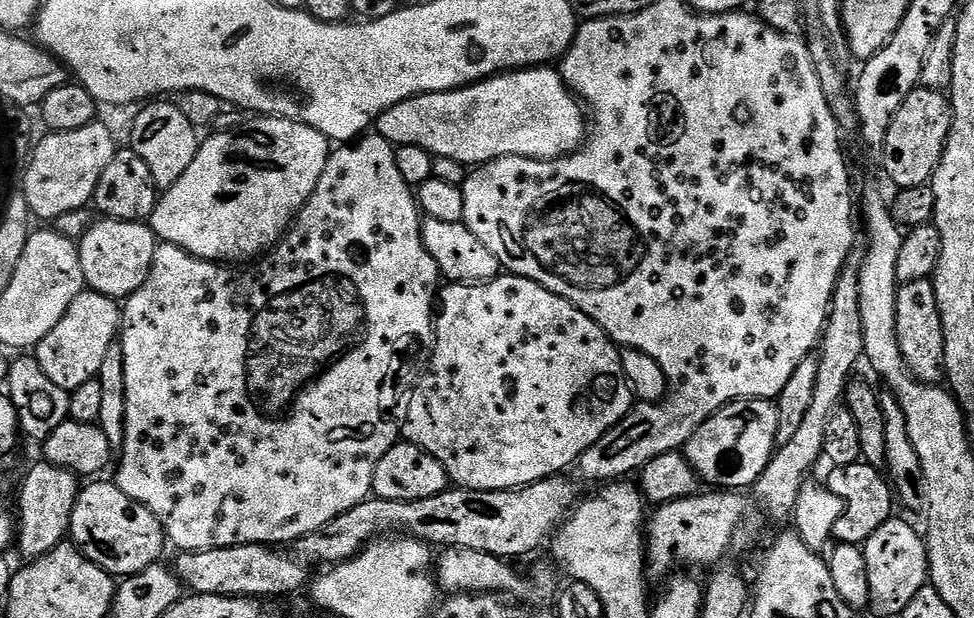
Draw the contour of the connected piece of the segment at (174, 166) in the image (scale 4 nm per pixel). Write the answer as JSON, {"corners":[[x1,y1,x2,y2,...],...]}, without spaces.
{"corners":[[158,102,145,103,134,118,130,147,136,151,138,158,142,158,142,162,146,162,150,174,154,174,157,189,163,190,174,186,174,182,186,174,190,162,194,162,198,154,202,140,201,137,196,137,198,128,173,103,154,103]]}

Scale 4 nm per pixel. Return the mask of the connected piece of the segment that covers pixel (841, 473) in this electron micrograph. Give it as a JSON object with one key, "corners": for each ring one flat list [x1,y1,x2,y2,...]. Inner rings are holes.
{"corners":[[857,462,850,466,831,467,824,483,835,497,844,504,843,514,834,522,832,537,837,543,854,546,863,545,870,534,893,517,893,506,896,506,894,490,887,477,872,466]]}

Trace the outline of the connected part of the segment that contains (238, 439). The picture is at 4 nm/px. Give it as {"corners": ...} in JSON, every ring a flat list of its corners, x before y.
{"corners":[[368,134,347,146,331,153,326,162,326,170,322,170,322,178,318,178,318,186,314,194,304,203,304,207,296,214,286,235,261,259,253,263,245,272,239,272,239,267,225,266,214,260,200,260,192,256,184,248,173,244,157,243,154,250,154,262,146,282,132,296,127,297,122,304,122,331,118,336,118,343,122,346,122,354,126,362,126,434,124,435,124,446,118,456,120,469,114,476,114,482,130,498,134,498,142,506,150,509,162,522,164,534,169,545,172,544,180,552,201,552,211,548,229,548,230,546,242,546,243,544,267,544,269,546,288,546,298,538,318,530,318,526,326,526,338,514,346,514,354,506,358,506,363,500,369,499,372,490,372,479,378,462,382,462,382,454,390,450,398,442,398,428,384,417,384,408,380,405,380,387,384,379,391,374,392,368,400,364,403,356,412,356,416,364,423,365,426,357,434,347,434,305,438,300,438,289,442,284,442,277,438,270,438,262,430,258,430,250,424,245,424,229,422,227,422,213,419,204,416,203,413,185,407,184,398,171,396,161,396,148,386,138,378,134]]}

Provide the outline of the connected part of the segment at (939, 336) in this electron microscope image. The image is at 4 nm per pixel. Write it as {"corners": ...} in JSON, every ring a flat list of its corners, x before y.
{"corners":[[931,279,900,284,896,290,896,334,902,358,921,384,939,385,944,375,944,335]]}

